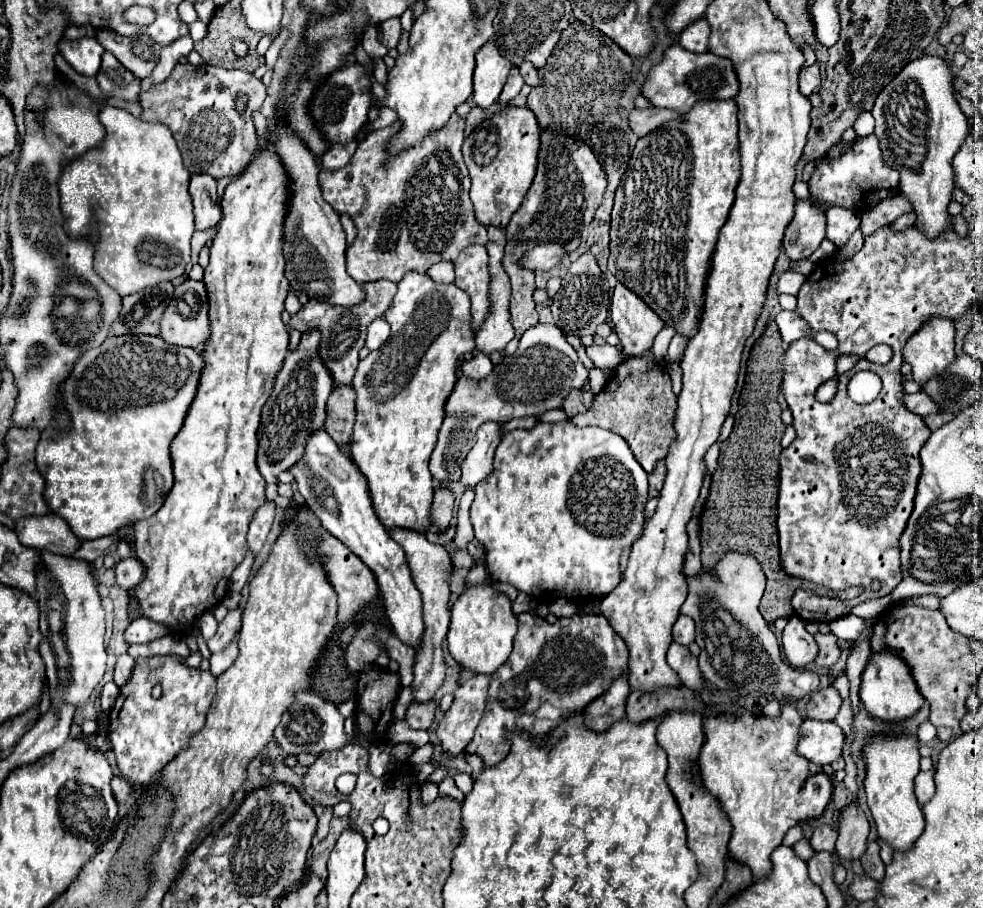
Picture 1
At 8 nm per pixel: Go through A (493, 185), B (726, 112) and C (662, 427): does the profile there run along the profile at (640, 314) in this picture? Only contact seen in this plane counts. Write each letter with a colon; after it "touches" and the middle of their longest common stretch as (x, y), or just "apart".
A: apart
B: touches (643, 301)
C: touches (641, 356)

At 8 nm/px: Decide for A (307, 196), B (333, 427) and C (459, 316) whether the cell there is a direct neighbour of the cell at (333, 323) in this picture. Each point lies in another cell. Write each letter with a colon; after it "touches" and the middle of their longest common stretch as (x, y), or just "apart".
A: touches (342, 305)
B: touches (342, 385)
C: touches (391, 300)

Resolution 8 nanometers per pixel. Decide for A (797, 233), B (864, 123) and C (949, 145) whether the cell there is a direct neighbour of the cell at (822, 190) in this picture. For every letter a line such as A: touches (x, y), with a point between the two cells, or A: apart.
A: touches (816, 204)
B: touches (866, 135)
C: touches (886, 163)

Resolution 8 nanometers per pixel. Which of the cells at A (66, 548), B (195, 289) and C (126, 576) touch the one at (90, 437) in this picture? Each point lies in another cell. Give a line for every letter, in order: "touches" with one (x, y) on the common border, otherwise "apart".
A: touches (67, 524)
B: touches (176, 345)
C: apart

